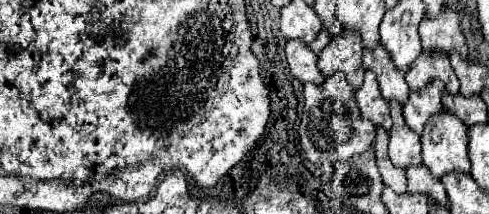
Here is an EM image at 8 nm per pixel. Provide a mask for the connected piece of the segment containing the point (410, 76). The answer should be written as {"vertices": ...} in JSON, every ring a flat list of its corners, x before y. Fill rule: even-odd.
{"vertices":[[421,52,421,58,417,58,411,66,409,72,405,74,405,80,411,90,421,90,425,88,433,78,439,78,445,82,447,90,451,94,459,92,459,80,449,64,449,56,437,56,437,52]]}

